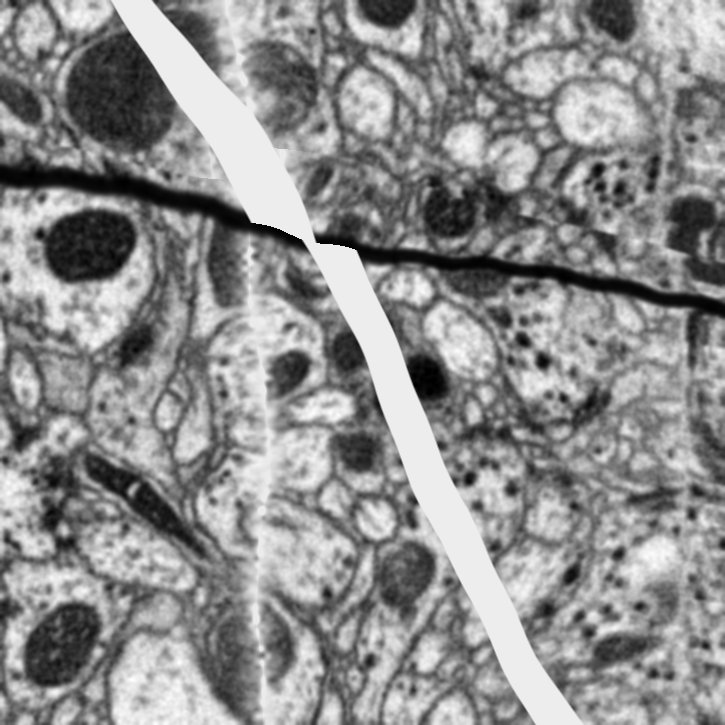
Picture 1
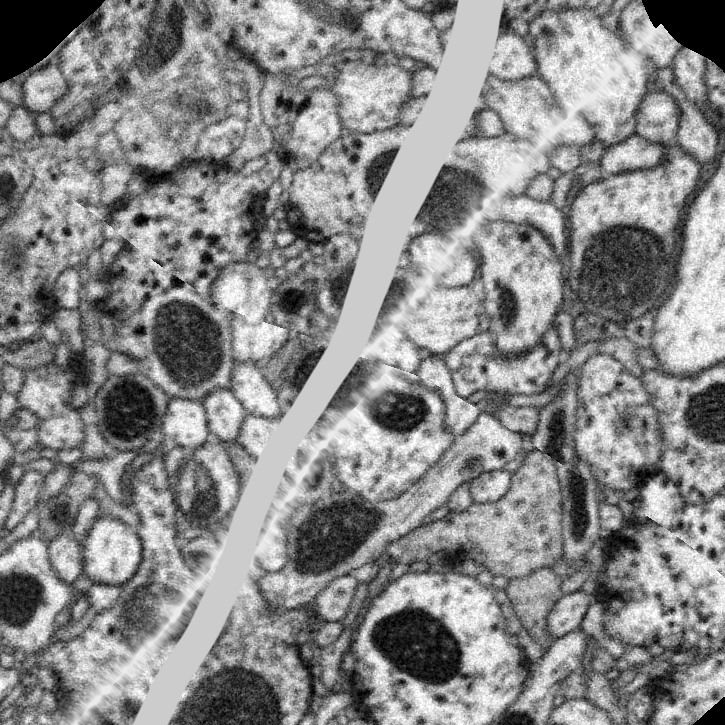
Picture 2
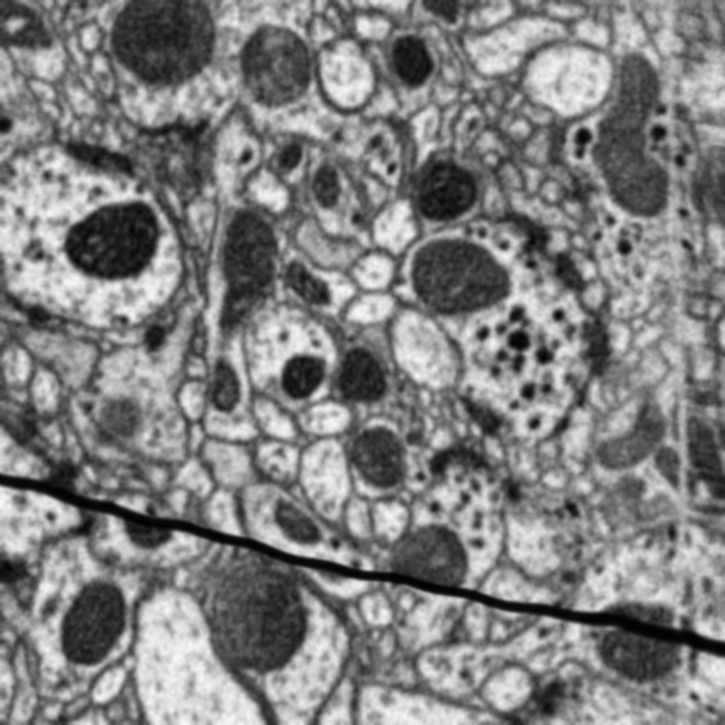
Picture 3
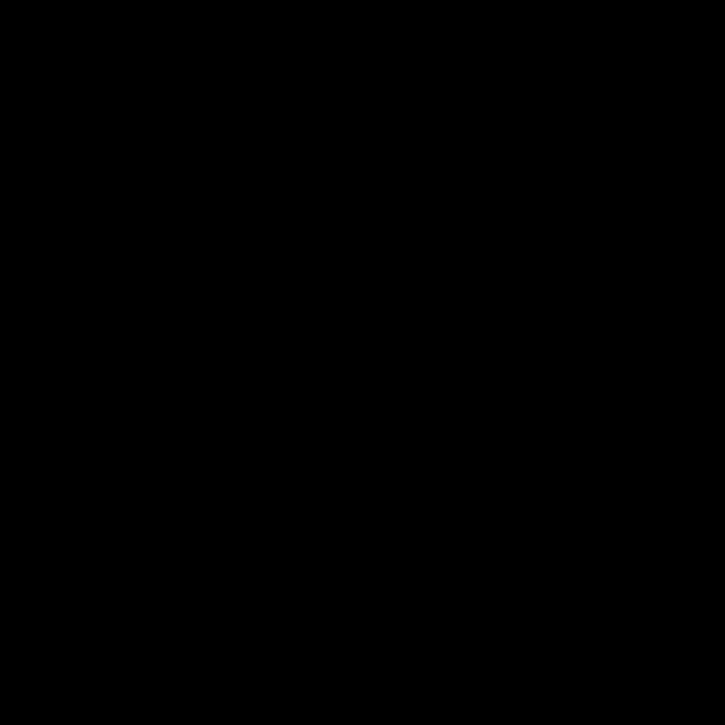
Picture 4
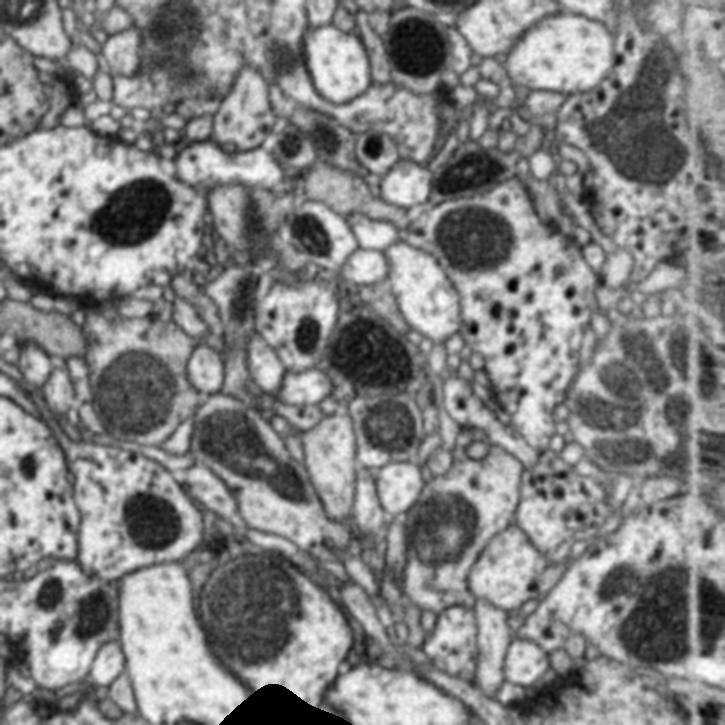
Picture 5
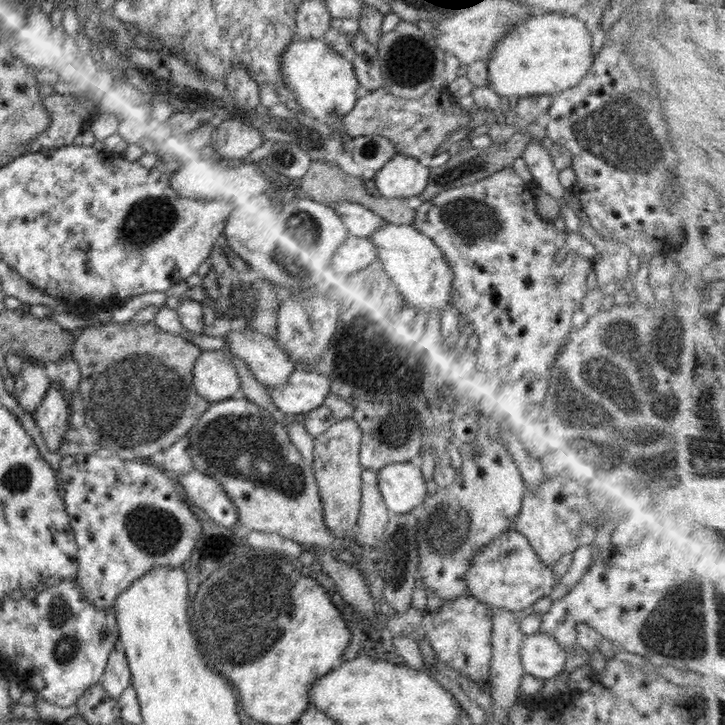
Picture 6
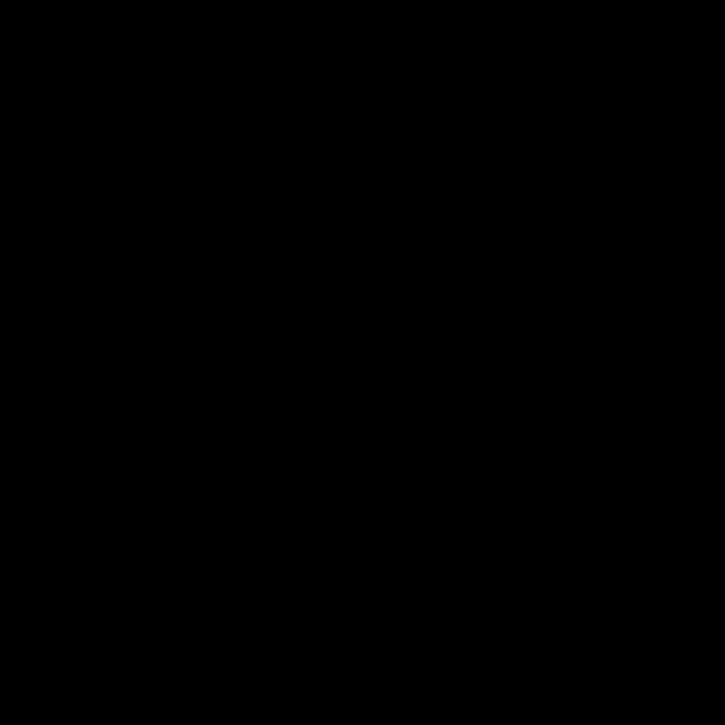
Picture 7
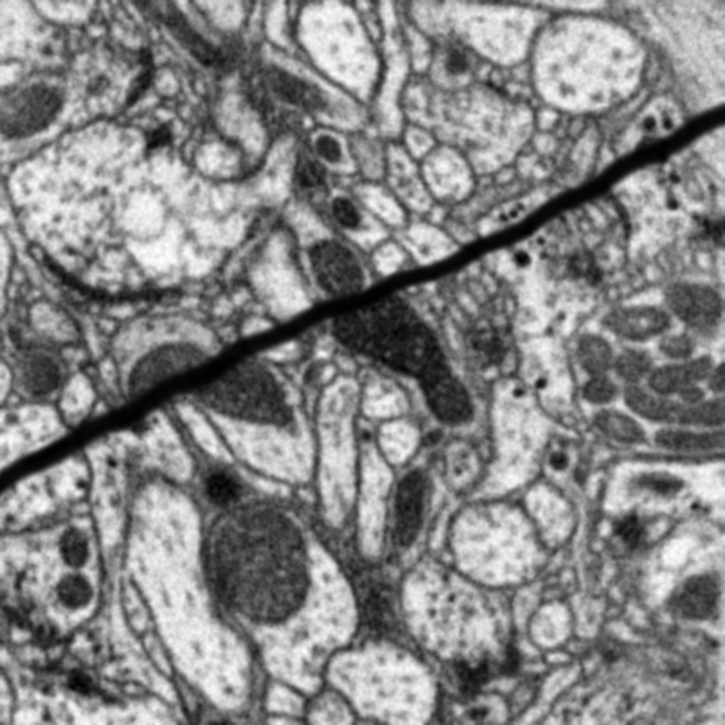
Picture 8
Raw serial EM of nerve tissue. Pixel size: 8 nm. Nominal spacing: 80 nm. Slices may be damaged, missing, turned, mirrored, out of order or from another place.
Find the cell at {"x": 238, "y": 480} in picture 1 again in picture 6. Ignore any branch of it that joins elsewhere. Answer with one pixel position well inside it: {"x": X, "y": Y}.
{"x": 201, "y": 489}

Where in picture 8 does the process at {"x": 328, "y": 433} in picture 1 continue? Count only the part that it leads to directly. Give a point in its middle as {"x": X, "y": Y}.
{"x": 337, "y": 484}

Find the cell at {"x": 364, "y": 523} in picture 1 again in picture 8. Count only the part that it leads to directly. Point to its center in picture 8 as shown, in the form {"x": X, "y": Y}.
{"x": 399, "y": 441}

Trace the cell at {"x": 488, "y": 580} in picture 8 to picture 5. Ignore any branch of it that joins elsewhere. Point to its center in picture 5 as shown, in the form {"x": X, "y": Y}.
{"x": 511, "y": 570}

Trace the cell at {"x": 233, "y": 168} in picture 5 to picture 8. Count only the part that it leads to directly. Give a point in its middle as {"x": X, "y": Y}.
{"x": 217, "y": 160}

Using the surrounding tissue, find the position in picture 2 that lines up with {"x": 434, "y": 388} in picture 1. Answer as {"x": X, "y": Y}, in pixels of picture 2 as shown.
{"x": 293, "y": 288}

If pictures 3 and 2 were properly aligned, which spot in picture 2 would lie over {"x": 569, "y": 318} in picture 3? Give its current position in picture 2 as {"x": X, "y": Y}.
{"x": 135, "y": 227}

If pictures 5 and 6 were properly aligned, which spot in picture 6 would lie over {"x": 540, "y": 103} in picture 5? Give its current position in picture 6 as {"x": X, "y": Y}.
{"x": 533, "y": 103}

